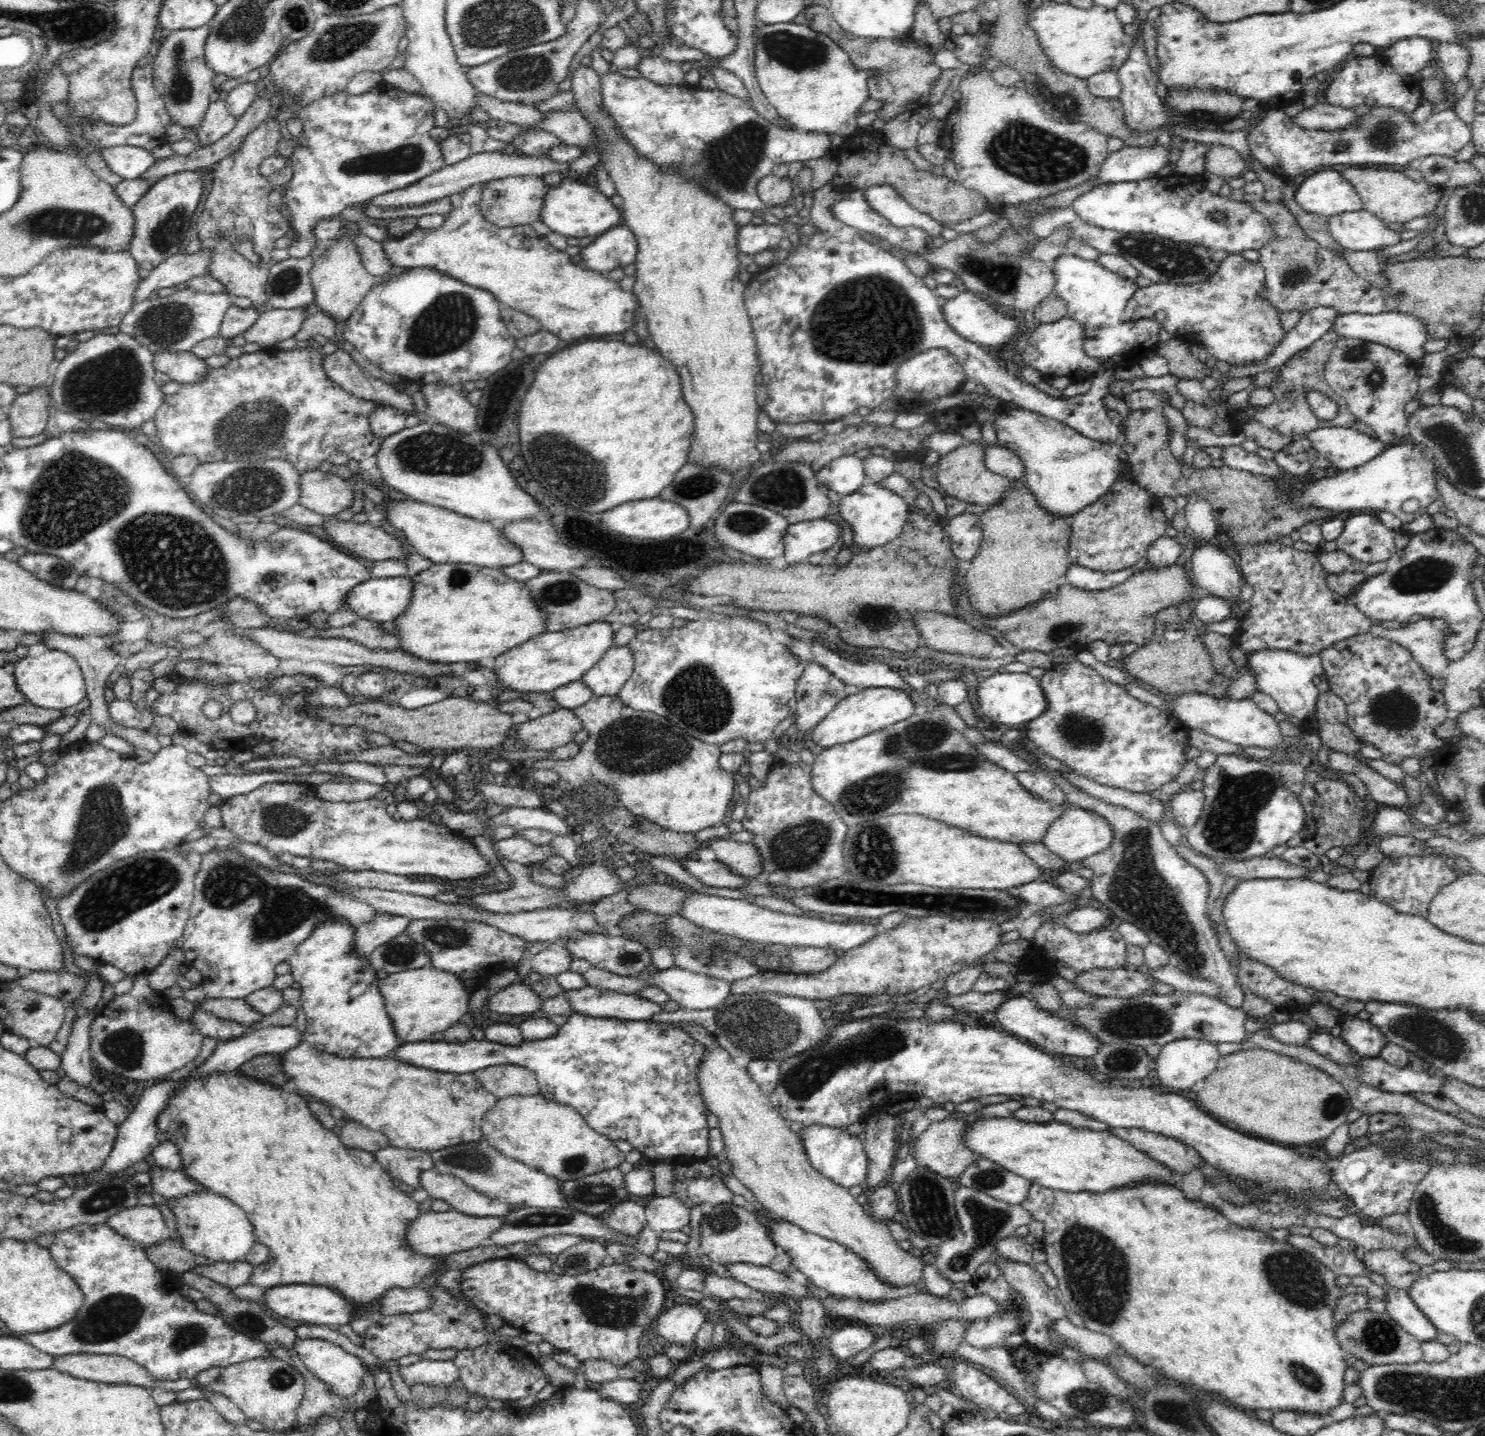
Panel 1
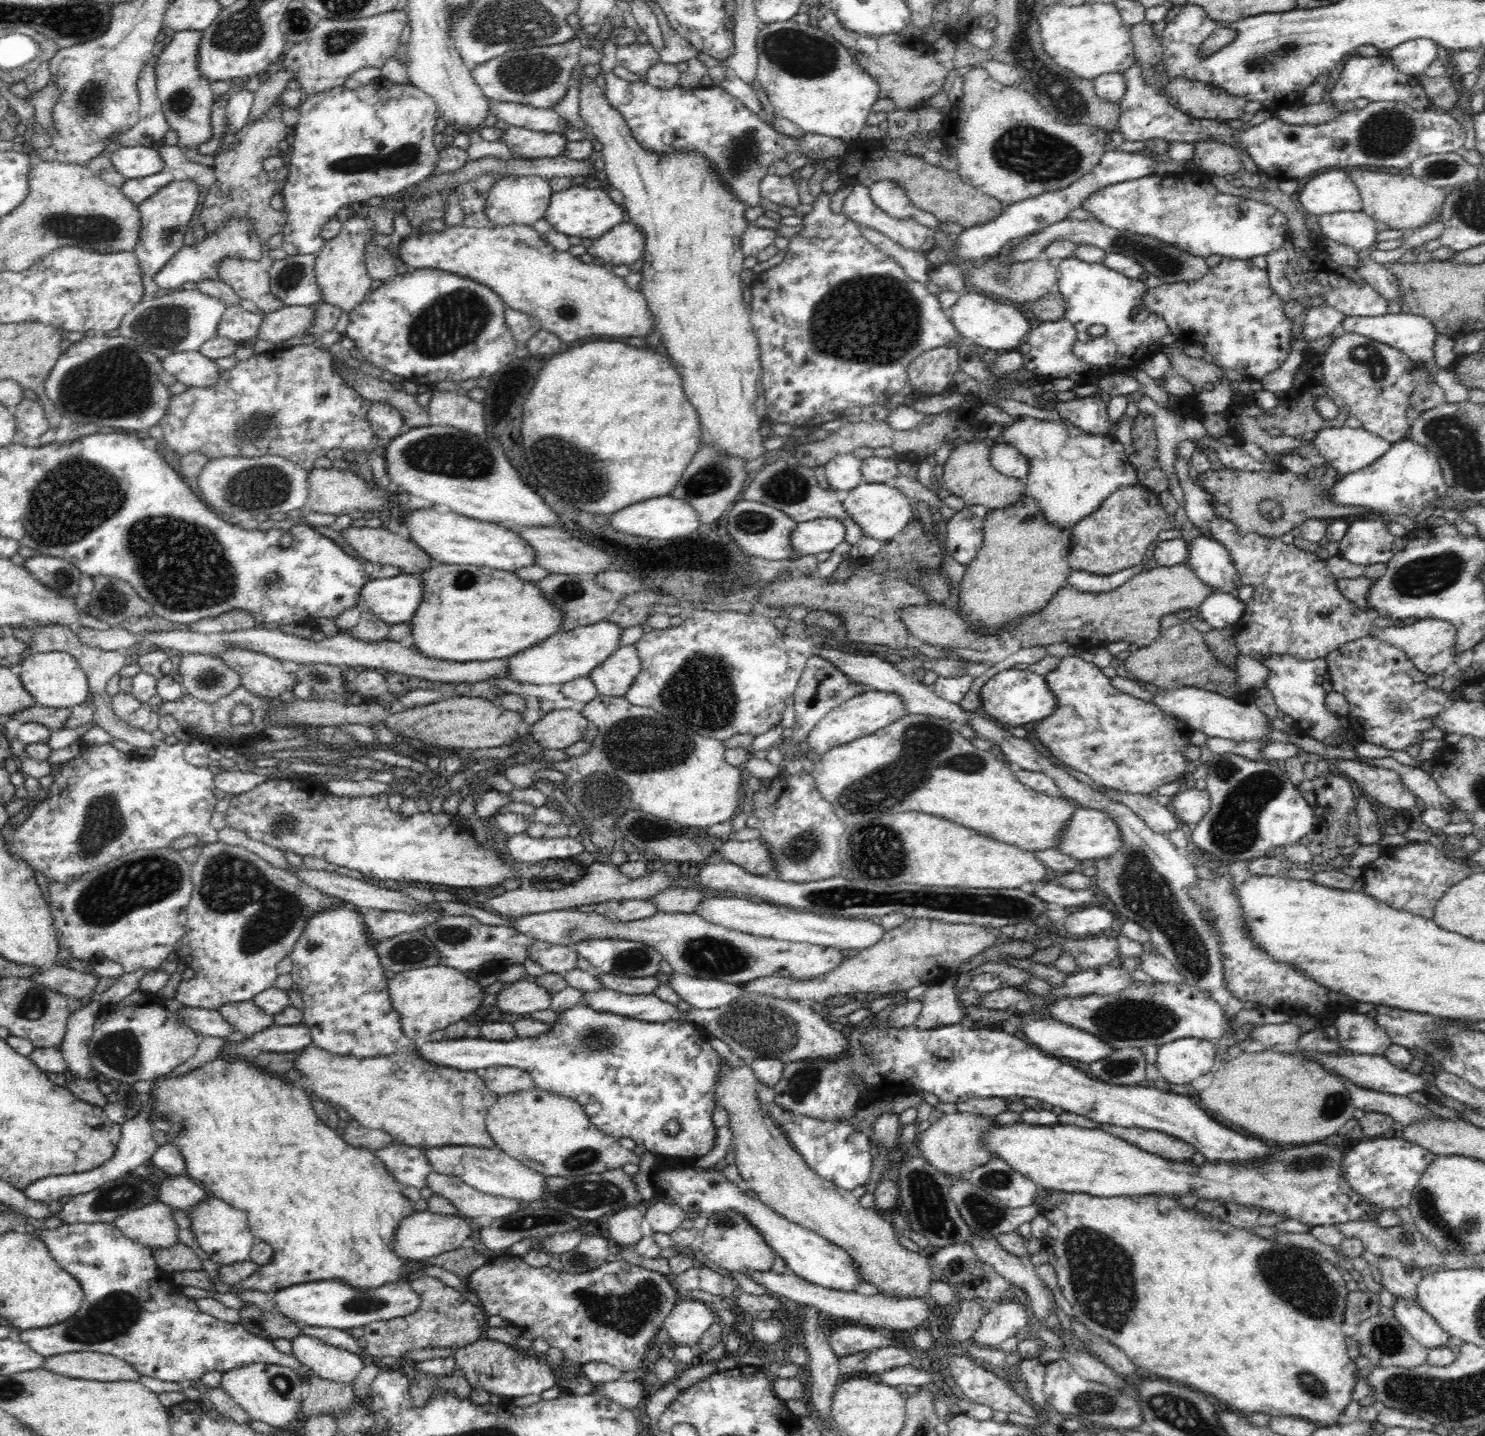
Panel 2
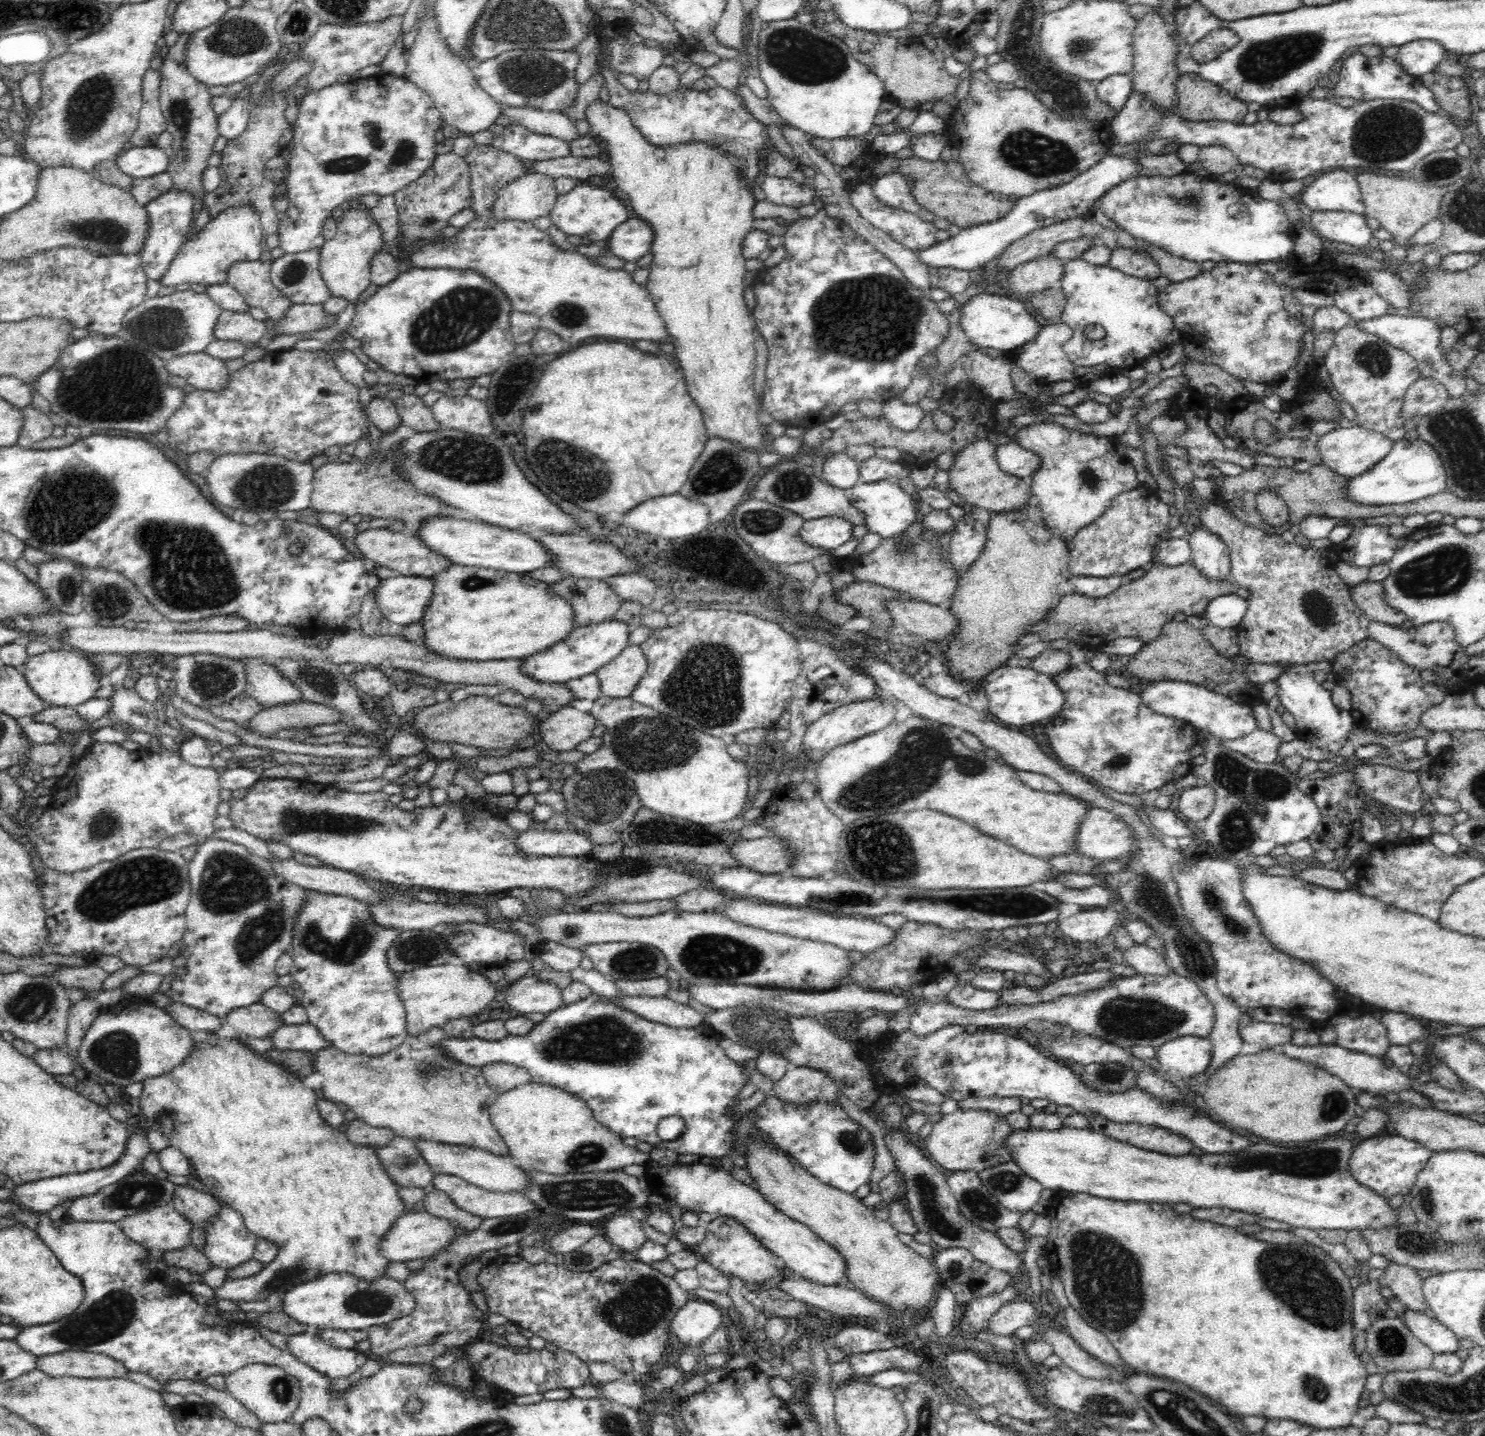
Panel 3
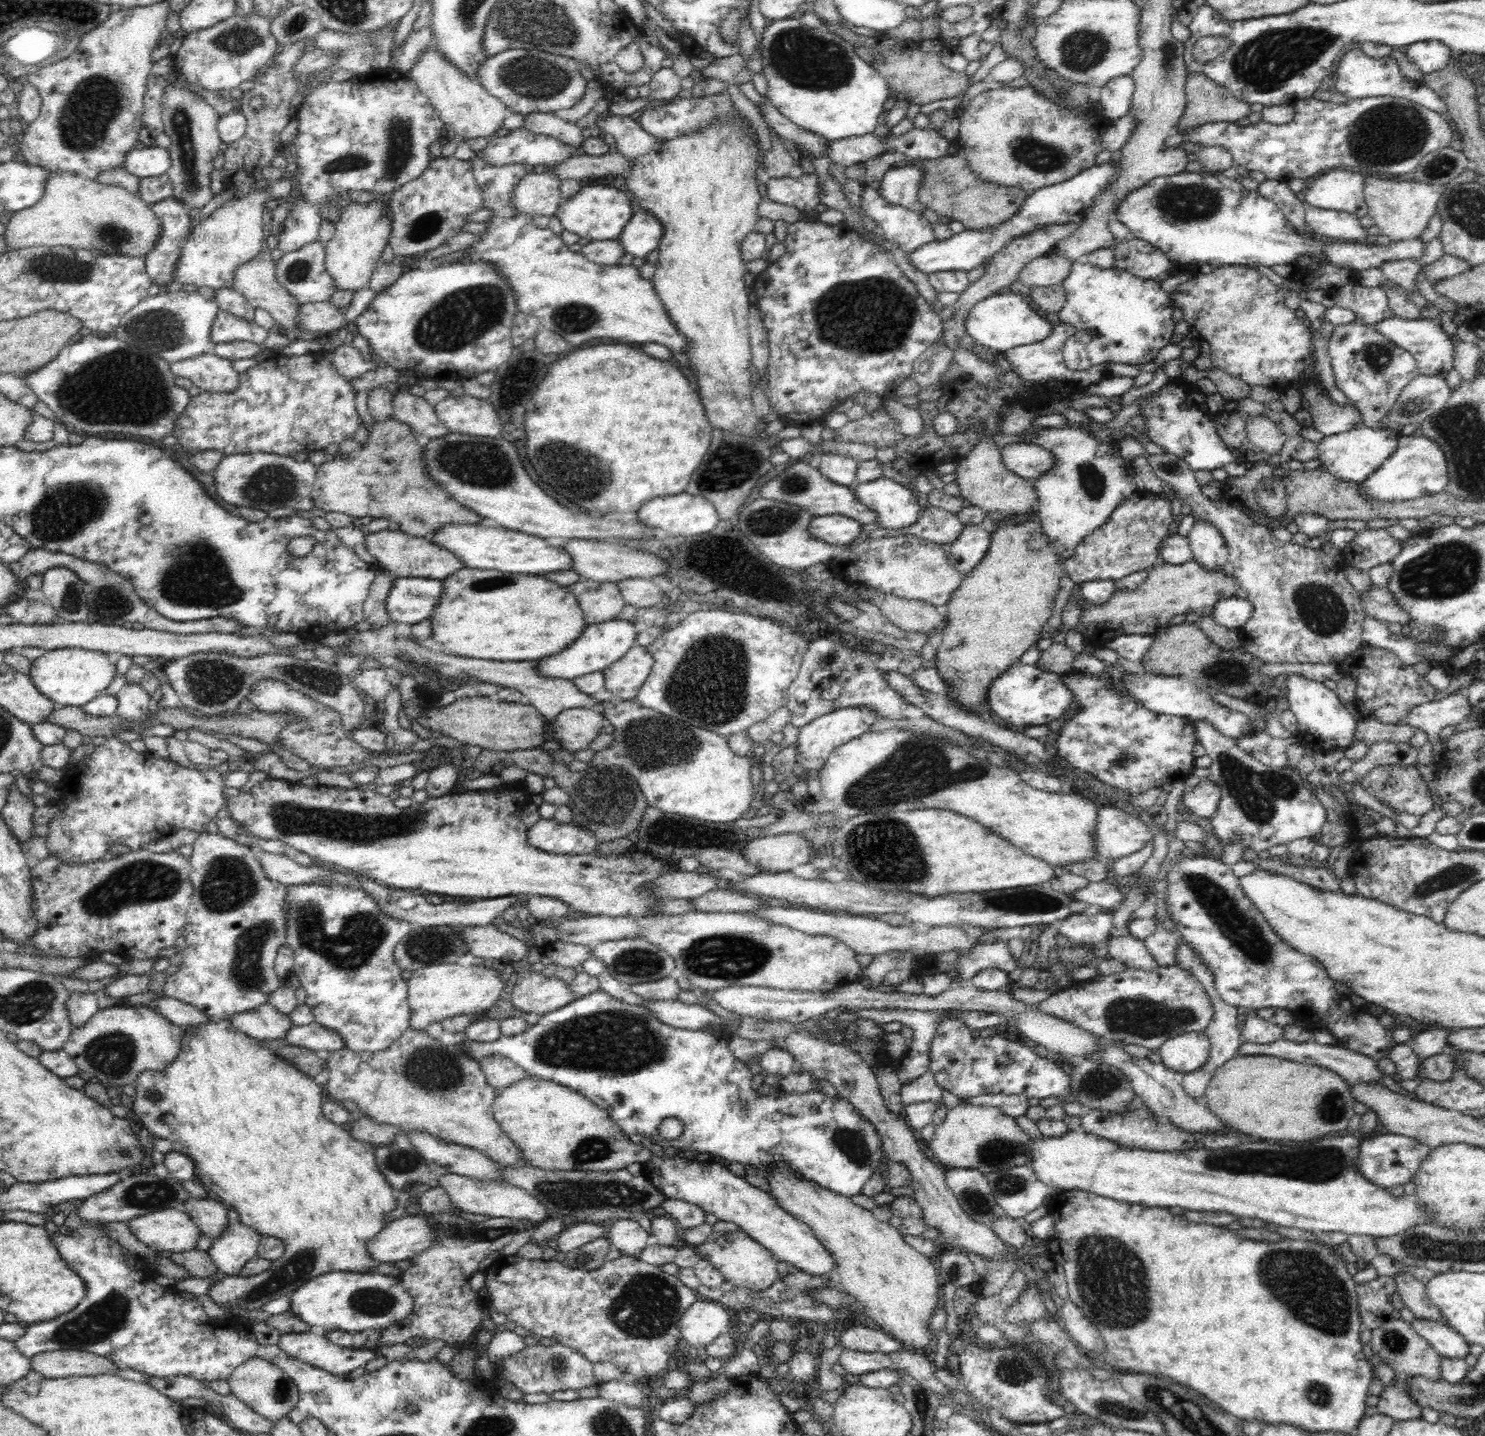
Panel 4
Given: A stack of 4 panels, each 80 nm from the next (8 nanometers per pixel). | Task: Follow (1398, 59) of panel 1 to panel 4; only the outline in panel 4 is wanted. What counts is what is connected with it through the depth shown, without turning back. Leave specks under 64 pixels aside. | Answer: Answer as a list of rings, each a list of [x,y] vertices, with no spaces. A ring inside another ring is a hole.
[[[1437,40],[1415,42],[1408,45],[1404,54],[1423,74],[1442,70],[1453,57],[1452,51]]]

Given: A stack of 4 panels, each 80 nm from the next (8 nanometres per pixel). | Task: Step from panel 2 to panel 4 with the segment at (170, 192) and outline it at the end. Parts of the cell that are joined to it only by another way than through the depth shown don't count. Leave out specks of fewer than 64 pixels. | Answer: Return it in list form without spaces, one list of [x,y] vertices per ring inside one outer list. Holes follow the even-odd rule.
[[[170,197],[162,200],[162,202],[158,202],[158,204],[152,205],[152,211],[154,211],[156,218],[159,218],[159,222],[162,222],[162,234],[160,234],[156,246],[150,252],[147,252],[144,258],[145,269],[154,284],[158,286],[170,285],[175,288],[177,285],[175,280],[173,280],[175,277],[173,272],[191,234],[191,231],[188,230],[191,226],[190,210],[182,202],[179,202],[174,197]]]

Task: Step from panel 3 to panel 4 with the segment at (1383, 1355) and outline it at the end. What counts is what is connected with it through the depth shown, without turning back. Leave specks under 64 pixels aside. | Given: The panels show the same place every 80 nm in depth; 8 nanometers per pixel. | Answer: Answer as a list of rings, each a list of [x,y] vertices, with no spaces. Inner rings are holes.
[[[1387,1318],[1379,1327],[1371,1330],[1369,1345],[1381,1360],[1388,1364],[1395,1374],[1404,1379],[1405,1376],[1424,1376],[1430,1380],[1442,1379],[1440,1370],[1440,1356],[1413,1328],[1410,1323],[1401,1319]]]

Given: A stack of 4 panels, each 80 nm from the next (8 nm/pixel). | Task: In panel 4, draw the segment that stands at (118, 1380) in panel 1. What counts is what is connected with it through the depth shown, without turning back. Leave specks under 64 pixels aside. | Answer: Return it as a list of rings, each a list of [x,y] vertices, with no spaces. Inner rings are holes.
[[[54,1350],[31,1358],[32,1369],[49,1379],[114,1374],[118,1367],[108,1357],[86,1351]]]

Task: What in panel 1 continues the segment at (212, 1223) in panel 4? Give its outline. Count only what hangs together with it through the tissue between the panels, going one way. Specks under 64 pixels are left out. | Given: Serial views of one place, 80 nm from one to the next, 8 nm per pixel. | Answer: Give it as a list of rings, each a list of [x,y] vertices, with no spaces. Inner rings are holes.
[[[150,1154],[143,1161],[147,1162],[152,1169],[149,1173],[154,1193],[158,1193],[167,1200],[178,1200],[182,1196],[190,1196],[202,1189],[182,1170],[161,1168]]]

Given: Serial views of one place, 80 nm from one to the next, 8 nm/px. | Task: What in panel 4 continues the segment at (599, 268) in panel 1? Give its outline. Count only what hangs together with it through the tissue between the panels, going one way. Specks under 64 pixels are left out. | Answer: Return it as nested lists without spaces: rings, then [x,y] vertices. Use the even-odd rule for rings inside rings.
[[[642,211],[632,215],[617,240],[620,241],[625,254],[645,258],[662,242],[662,236],[664,227],[660,225],[660,221],[650,213]]]

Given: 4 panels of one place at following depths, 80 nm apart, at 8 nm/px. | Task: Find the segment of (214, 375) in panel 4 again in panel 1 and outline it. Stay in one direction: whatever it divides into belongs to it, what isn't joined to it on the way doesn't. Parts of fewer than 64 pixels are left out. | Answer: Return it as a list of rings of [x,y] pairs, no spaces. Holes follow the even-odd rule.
[[[188,352],[153,353],[153,365],[156,370],[168,374],[171,380],[180,384],[196,384],[202,382],[210,370],[204,359]]]

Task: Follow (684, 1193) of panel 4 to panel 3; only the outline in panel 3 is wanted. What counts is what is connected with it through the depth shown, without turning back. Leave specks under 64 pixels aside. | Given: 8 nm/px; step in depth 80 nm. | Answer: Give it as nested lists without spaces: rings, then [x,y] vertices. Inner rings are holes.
[[[652,1159],[648,1160],[644,1167],[644,1177],[652,1193],[664,1196],[680,1207],[694,1212],[708,1212],[738,1220],[752,1235],[760,1239],[762,1245],[775,1254],[781,1265],[794,1272],[795,1277],[830,1286],[846,1284],[846,1260],[839,1250],[824,1242],[805,1224],[780,1212],[753,1186],[738,1182],[730,1172],[701,1163],[680,1165],[676,1162],[670,1166],[660,1166]]]

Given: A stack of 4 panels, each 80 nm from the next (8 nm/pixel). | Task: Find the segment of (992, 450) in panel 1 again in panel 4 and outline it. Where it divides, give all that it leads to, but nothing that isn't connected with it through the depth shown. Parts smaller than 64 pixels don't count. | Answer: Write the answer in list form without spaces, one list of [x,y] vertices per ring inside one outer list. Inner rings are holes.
[[[1008,444],[1002,448],[1002,462],[1014,474],[1035,481],[1054,464],[1054,455],[1034,444]]]

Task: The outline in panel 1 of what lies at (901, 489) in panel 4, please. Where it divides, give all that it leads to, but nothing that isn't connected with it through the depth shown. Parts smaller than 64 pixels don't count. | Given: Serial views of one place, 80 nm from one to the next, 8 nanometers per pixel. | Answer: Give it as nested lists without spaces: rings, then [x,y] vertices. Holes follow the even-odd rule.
[[[878,485],[860,486],[856,492],[839,500],[839,514],[852,528],[853,544],[870,549],[898,538],[912,510],[913,507],[906,504],[898,493],[890,492],[890,489]]]

